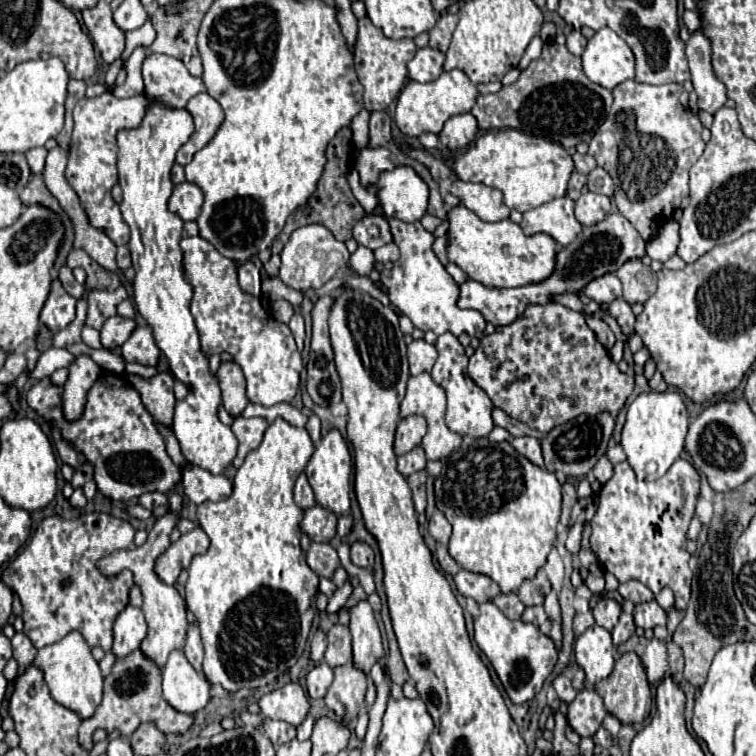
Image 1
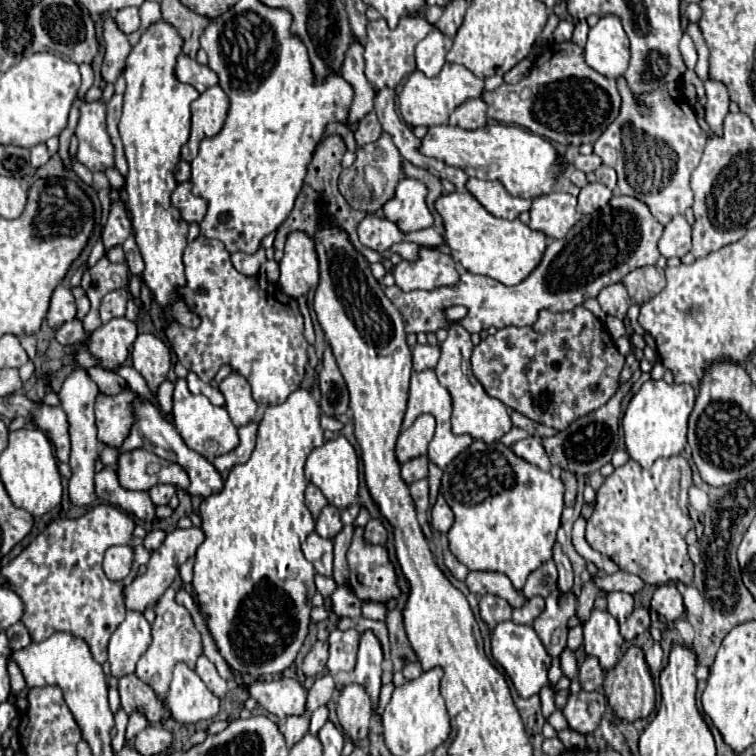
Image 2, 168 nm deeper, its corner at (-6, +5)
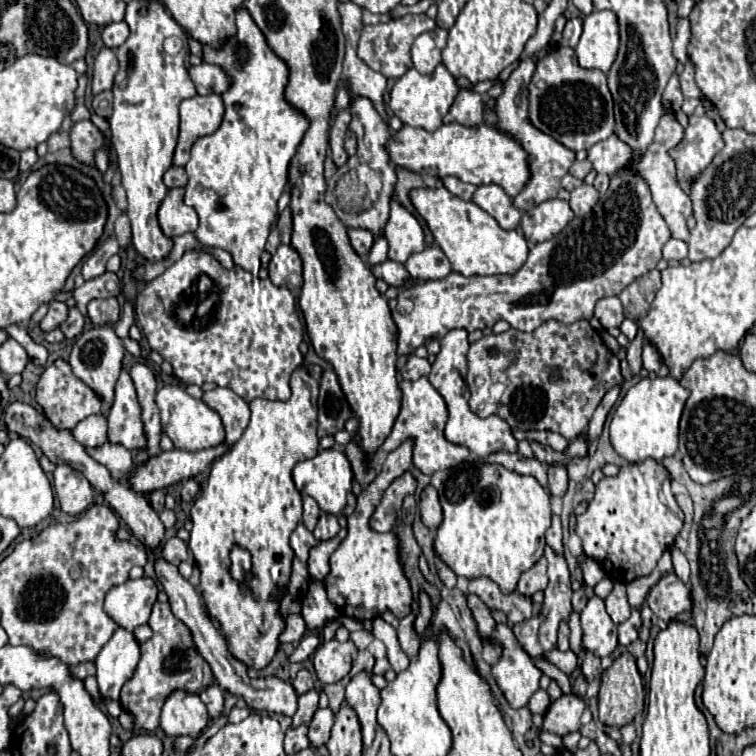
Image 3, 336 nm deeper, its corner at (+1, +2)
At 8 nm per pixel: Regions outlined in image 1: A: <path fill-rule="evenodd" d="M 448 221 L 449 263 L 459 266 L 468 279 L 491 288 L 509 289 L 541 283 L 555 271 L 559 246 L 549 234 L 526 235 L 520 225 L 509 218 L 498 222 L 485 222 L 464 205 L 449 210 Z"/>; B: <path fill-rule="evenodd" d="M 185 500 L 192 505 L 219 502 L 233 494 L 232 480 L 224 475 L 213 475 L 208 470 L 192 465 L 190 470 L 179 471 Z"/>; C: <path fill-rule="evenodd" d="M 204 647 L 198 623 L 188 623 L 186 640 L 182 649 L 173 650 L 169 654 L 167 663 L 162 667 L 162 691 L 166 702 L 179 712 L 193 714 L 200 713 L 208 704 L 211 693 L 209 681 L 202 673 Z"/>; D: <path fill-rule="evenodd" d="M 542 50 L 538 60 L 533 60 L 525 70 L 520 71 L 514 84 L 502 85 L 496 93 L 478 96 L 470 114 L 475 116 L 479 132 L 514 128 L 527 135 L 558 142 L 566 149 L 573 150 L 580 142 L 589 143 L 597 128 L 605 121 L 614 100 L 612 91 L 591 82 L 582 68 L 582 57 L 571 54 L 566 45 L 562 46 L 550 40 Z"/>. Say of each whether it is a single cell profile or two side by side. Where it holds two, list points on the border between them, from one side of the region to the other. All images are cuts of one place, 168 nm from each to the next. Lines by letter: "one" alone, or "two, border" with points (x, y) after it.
A: one
B: one
C: two, border (182, 649), (188, 662), (201, 673)
D: one

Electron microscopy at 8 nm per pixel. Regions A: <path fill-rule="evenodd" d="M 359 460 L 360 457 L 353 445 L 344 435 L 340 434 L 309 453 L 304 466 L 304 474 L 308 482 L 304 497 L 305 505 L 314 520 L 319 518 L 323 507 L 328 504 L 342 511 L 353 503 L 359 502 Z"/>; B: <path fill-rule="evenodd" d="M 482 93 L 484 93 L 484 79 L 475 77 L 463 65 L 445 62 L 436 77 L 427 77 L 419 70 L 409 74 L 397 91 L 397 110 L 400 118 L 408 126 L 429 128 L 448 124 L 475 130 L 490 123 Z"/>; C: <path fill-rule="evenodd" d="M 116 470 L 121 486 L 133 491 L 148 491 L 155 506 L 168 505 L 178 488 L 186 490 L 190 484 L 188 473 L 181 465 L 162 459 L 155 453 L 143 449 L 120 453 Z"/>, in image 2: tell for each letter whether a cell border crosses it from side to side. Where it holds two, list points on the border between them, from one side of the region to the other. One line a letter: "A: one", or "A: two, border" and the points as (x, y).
A: two, border (308, 483), (312, 482), (328, 503)
B: two, border (481, 96), (467, 98), (461, 102), (447, 117), (448, 123)
C: two, border (178, 487), (174, 484), (160, 483), (155, 484), (148, 491)

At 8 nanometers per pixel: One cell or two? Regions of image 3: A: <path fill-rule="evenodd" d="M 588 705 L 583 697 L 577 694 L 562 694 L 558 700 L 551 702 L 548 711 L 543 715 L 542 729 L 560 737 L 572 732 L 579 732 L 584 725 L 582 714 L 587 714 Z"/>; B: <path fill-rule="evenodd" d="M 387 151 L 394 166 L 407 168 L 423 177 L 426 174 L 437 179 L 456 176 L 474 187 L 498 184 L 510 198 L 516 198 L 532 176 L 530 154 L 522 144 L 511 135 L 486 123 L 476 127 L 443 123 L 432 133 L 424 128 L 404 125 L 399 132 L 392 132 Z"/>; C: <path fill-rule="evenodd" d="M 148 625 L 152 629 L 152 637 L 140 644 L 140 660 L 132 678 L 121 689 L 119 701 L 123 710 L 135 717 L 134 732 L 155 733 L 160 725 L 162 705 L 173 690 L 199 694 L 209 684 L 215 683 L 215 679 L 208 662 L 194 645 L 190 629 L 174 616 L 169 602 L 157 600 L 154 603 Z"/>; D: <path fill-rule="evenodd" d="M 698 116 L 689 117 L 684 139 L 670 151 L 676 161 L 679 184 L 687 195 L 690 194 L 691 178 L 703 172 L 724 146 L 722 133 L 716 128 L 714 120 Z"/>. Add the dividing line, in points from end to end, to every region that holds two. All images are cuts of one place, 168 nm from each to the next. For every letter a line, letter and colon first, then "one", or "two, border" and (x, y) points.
A: one
B: one
C: one
D: one

